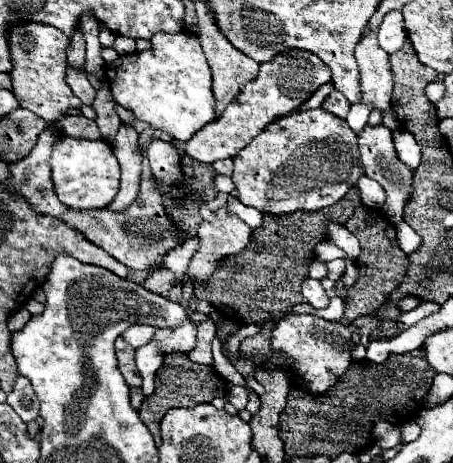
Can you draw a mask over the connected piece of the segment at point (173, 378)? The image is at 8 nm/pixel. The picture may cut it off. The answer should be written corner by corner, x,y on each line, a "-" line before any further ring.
168,353
164,355
164,365
156,371
156,389
154,395
142,401
142,407
138,409
140,419
150,429
156,445
160,445
160,421
172,407
194,407
200,403
212,403
216,397
226,395
226,383
224,379
212,369
204,365
192,363
184,353

